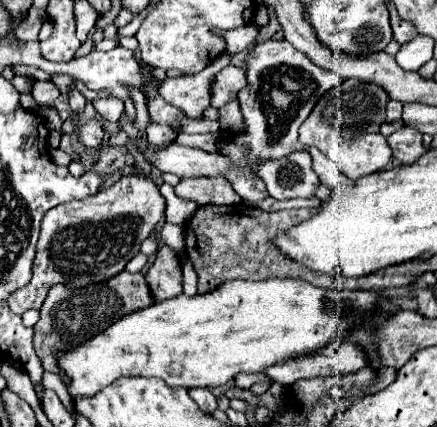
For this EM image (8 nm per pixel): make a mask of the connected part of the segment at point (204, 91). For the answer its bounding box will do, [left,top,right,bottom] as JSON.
[160,52,232,118]

